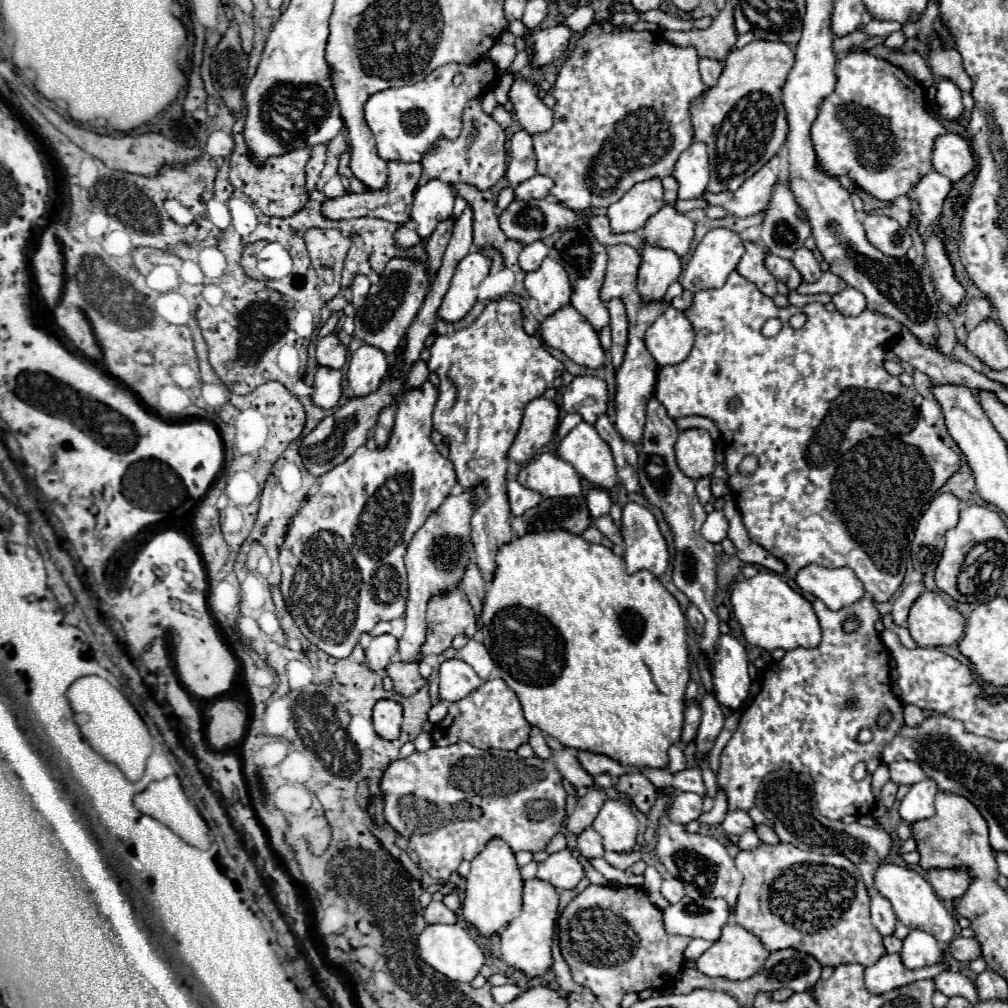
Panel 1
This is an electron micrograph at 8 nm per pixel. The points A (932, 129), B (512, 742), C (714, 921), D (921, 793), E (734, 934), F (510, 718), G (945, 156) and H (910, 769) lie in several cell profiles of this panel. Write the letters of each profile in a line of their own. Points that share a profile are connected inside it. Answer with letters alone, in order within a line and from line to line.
A
B F
C
D
E
G
H

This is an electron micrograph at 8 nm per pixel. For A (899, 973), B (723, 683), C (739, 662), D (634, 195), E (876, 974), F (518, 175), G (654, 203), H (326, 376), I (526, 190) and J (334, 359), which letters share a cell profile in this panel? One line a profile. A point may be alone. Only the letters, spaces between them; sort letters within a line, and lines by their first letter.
A E
B C
D G
F
H
I
J

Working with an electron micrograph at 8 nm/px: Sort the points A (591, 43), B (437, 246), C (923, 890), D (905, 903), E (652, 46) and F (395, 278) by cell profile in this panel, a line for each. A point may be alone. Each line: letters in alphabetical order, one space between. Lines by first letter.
A E
B
C D
F

